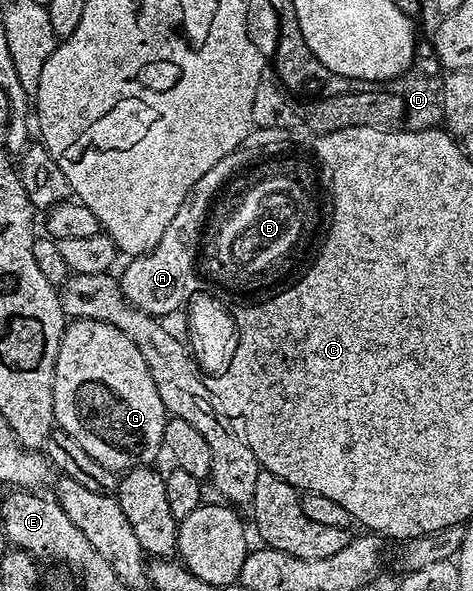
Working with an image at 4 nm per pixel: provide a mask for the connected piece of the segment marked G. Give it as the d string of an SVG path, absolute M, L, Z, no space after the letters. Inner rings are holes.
M77 318L64 325L53 368L53 412L55 426L73 436L97 464L110 470L126 472L138 466L151 466L163 450L163 433L169 415L165 404L161 404L153 376L149 376L149 364L145 364L145 356L141 356L137 344L108 322Z

